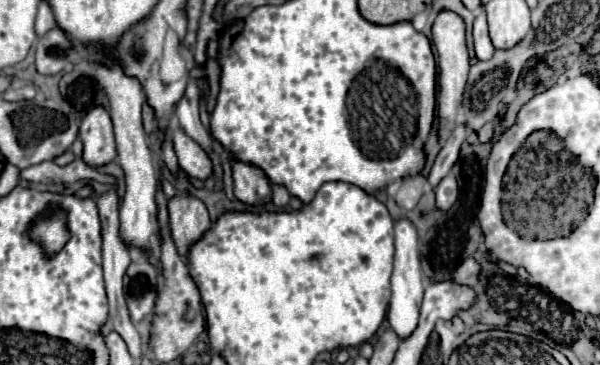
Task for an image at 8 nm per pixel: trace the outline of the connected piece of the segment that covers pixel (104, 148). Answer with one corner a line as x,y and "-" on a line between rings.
92,108
80,126
78,134
84,142
84,152
82,160
90,168
100,168
108,162
112,162
118,156
116,142
114,142
114,132
112,132
112,120
104,108

